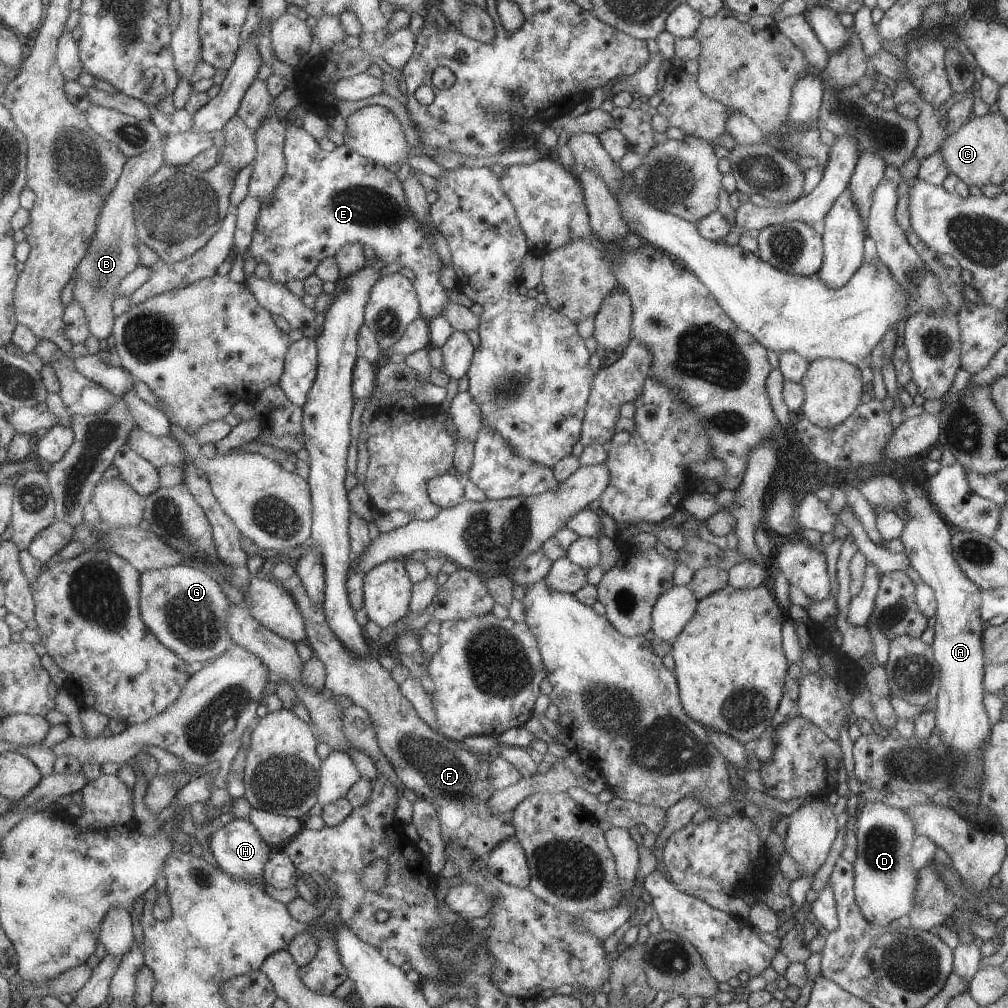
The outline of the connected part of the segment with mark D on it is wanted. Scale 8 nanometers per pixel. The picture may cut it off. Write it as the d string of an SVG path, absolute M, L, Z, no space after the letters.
M868 802L857 810L856 859L854 872L854 901L861 914L877 926L907 916L916 898L917 873L911 862L910 850L916 839L913 819L900 808L883 802Z

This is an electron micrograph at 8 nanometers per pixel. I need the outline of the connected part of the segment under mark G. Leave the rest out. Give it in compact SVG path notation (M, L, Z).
M175 565L142 573L141 588L142 617L148 629L188 663L211 662L234 644L228 629L232 600L213 575L191 565Z

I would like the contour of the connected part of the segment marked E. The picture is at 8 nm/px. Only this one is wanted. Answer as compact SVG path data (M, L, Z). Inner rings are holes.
M293 123L288 124L284 149L286 173L272 194L274 201L265 201L262 205L260 220L249 248L249 254L255 262L266 263L271 270L270 277L274 281L287 284L295 279L304 281L315 274L317 267L326 258L335 257L345 244L365 244L386 264L397 261L402 267L412 270L415 274L413 286L416 286L417 298L420 298L423 318L429 321L441 315L444 304L449 301L438 281L438 270L442 263L432 246L433 242L426 240L424 228L413 220L403 186L397 181L395 174L382 164L351 150L346 144L330 152L325 151L308 130Z

